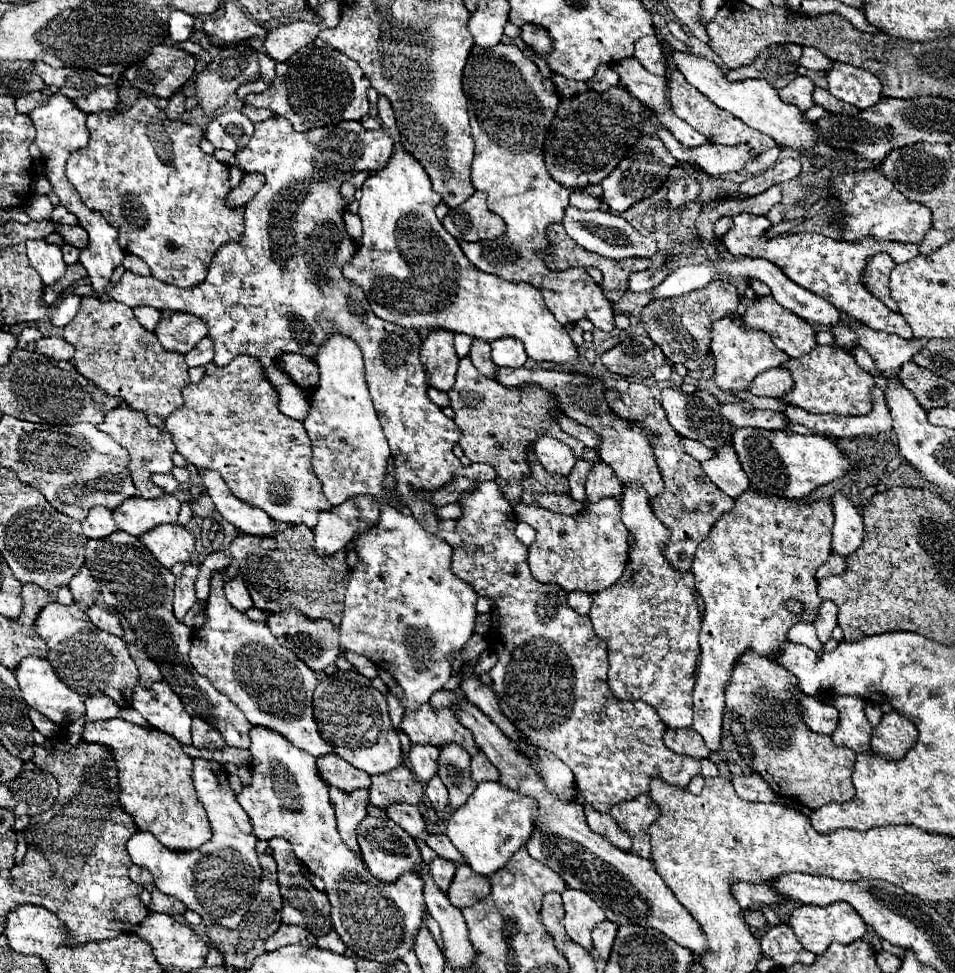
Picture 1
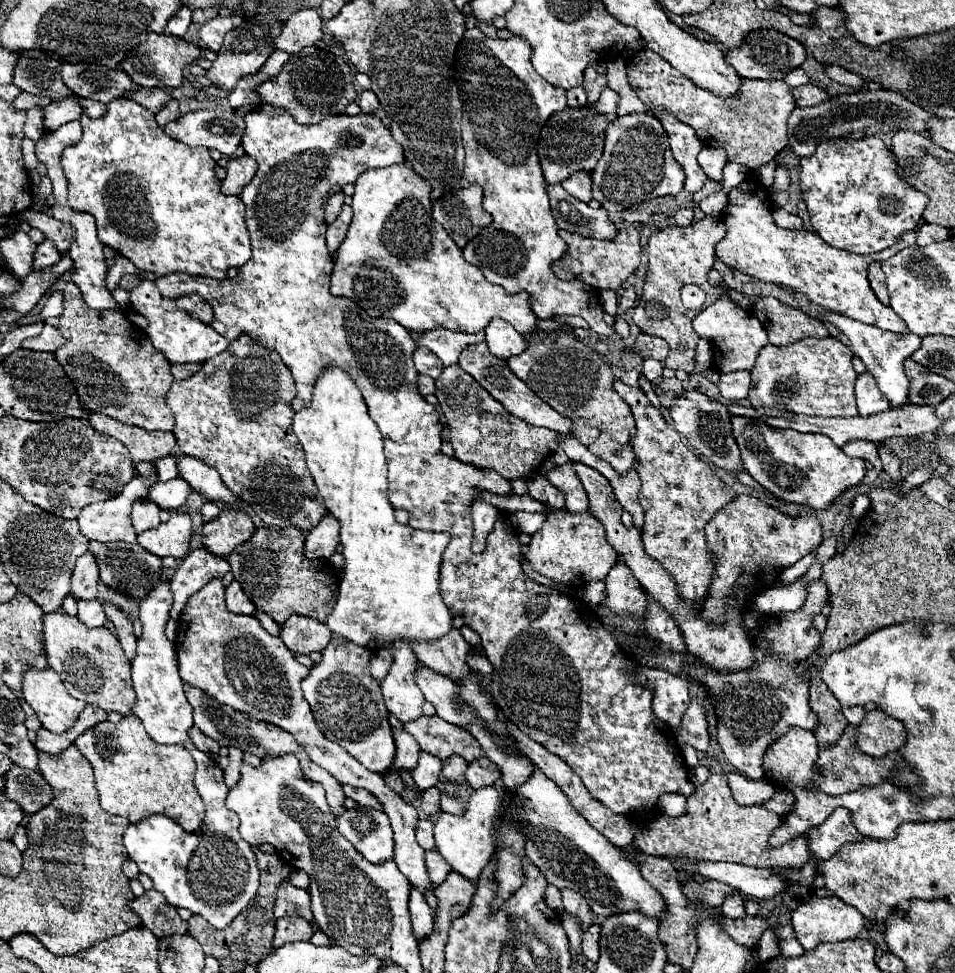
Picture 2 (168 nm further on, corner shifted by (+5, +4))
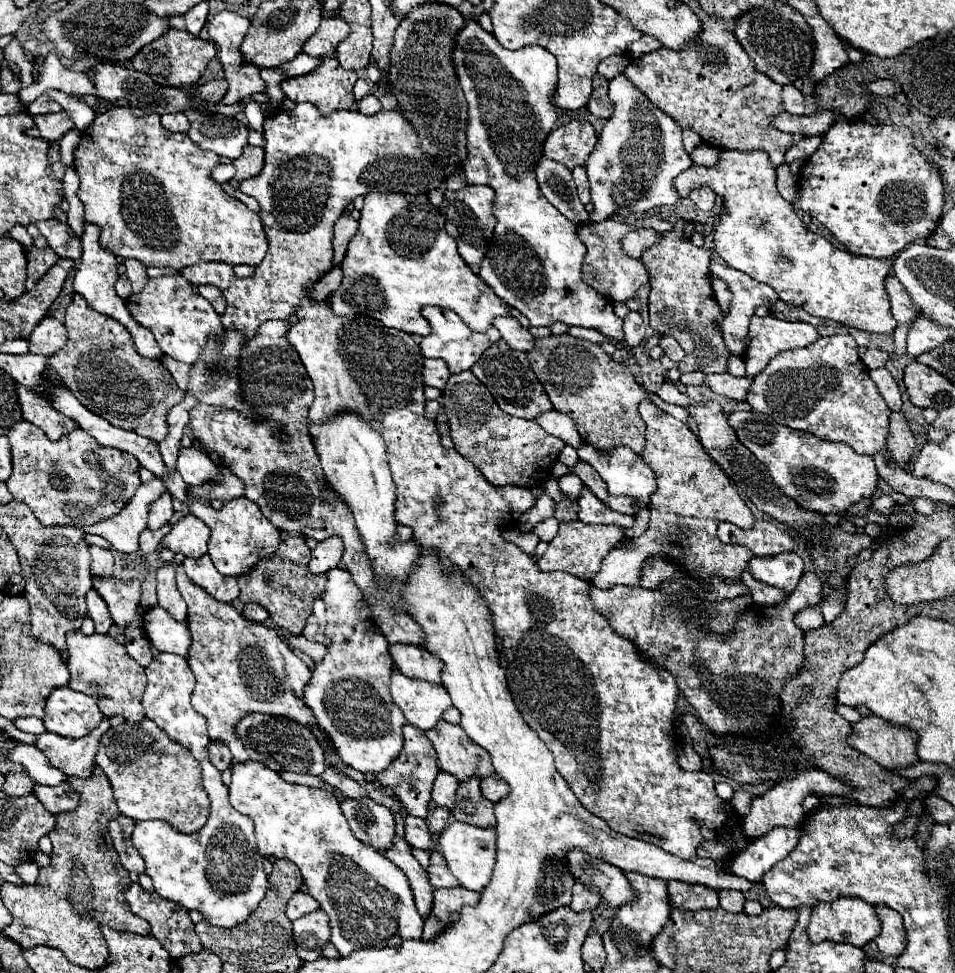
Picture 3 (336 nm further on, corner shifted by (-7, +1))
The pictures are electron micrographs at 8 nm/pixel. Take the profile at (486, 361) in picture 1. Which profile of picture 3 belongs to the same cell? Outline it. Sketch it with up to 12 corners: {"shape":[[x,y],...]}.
{"shape":[[496,341],[472,373],[500,409],[522,419],[552,411],[524,351]]}

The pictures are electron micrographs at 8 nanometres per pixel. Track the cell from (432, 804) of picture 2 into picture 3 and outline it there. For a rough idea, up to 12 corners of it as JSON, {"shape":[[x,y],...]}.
{"shape":[[436,807],[426,817],[434,835],[440,835],[450,821],[448,807]]}

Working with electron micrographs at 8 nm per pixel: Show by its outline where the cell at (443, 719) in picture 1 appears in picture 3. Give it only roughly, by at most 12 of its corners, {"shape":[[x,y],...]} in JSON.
{"shape":[[438,721],[426,737],[438,767],[458,781],[494,773],[486,749],[460,725]]}

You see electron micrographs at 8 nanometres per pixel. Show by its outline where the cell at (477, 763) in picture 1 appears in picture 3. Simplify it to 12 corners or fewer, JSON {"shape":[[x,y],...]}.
{"shape":[[498,775],[482,779],[482,795],[496,803],[508,795],[508,783]]}

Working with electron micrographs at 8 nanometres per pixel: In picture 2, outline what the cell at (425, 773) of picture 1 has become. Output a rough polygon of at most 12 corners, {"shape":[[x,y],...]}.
{"shape":[[420,752],[412,770],[416,786],[424,792],[436,786],[442,762]]}

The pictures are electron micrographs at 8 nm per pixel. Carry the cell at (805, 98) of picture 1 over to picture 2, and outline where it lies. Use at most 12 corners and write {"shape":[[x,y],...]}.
{"shape":[[650,48],[626,62],[650,112],[752,170],[788,144],[782,80],[722,100]]}

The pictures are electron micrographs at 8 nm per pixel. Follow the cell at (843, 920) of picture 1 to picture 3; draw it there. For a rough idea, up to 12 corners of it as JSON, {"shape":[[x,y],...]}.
{"shape":[[858,897],[818,903],[808,937],[864,947],[880,933]]}

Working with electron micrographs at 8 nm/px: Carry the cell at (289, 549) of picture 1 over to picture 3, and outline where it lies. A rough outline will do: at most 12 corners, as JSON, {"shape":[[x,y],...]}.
{"shape":[[280,541],[238,579],[242,603],[260,603],[300,635],[328,579],[308,571],[310,547]]}

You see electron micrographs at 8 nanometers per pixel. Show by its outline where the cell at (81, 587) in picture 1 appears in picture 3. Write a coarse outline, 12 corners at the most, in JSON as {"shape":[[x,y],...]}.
{"shape":[[92,545],[92,577],[112,577],[112,551]]}

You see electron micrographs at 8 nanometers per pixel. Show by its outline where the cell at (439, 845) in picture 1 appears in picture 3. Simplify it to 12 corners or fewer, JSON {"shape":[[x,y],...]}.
{"shape":[[408,815],[406,841],[412,847],[438,849],[424,819]]}

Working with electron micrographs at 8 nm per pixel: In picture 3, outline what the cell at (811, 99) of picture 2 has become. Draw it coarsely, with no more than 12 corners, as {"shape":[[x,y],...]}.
{"shape":[[784,87],[782,105],[788,113],[804,113],[804,93]]}

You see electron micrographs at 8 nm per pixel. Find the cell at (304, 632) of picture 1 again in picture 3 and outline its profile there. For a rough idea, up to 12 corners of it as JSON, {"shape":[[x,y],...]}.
{"shape":[[310,615],[302,635],[308,641],[330,647],[330,639],[318,631],[316,619]]}

